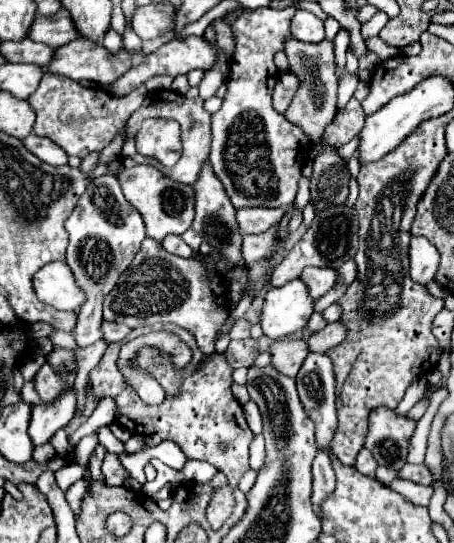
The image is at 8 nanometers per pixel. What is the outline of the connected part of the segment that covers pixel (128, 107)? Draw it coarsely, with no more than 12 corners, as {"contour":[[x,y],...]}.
{"contour":[[43,74],[33,132],[69,156],[103,150],[141,106]]}

